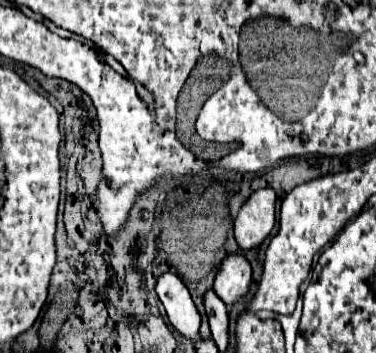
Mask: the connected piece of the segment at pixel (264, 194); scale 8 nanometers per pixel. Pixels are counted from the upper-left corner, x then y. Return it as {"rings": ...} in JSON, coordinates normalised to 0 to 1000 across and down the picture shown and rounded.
{"rings":[[[721,530],[673,541],[646,575],[625,615],[625,677],[646,711],[694,694],[721,660],[731,637],[731,575],[737,552]]]}

